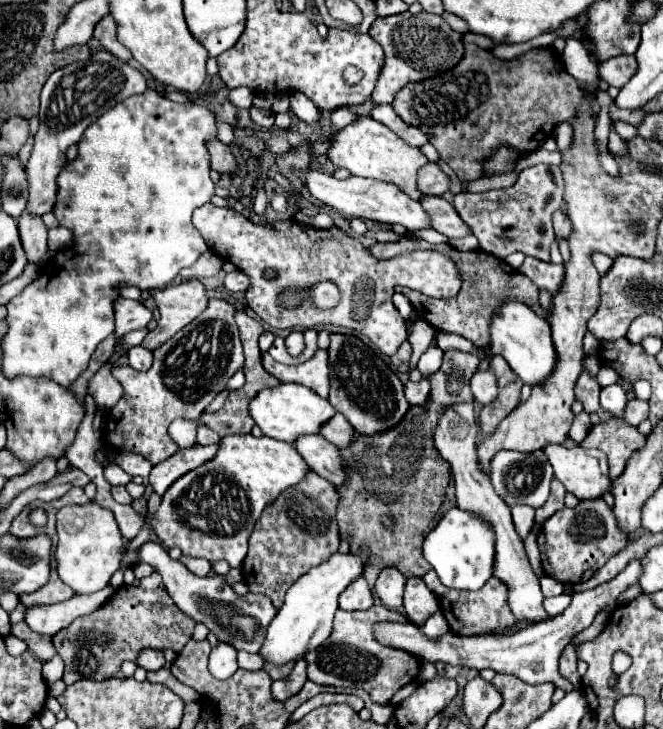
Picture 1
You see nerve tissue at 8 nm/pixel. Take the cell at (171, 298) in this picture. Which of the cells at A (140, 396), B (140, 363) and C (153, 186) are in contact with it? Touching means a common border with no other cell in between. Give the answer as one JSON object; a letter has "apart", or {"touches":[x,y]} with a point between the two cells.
{"A":{"touches":[182,328]},"B":{"touches":[146,348]},"C":{"touches":[163,288]}}

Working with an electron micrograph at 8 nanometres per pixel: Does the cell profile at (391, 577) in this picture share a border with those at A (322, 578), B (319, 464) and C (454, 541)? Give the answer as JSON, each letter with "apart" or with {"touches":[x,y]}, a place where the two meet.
{"A":"apart","B":"apart","C":"apart"}

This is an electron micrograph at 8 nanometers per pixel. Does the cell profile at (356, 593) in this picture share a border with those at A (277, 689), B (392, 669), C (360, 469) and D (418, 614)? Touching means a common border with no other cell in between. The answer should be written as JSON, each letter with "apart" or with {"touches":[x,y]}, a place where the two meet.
{"A":"apart","B":{"touches":[356,610]},"C":{"touches":[367,583]},"D":"apart"}

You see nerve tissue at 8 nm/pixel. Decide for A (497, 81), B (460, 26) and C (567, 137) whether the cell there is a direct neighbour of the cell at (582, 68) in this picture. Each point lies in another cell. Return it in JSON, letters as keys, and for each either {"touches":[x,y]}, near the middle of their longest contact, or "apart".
{"A":{"touches":[568,71]},"B":"apart","C":"apart"}

